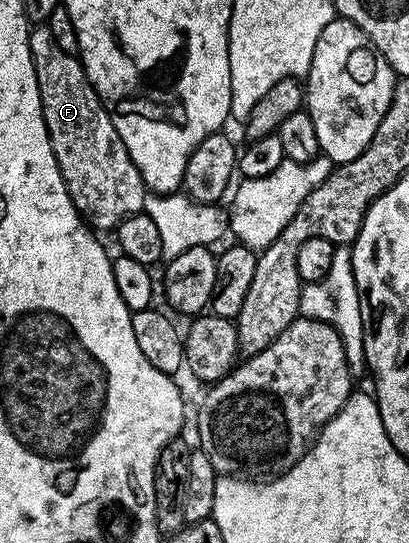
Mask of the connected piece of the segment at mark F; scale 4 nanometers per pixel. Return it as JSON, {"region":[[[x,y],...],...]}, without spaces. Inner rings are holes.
{"region":[[[47,25],[33,26],[28,32],[28,44],[34,61],[34,73],[38,77],[40,86],[40,100],[46,129],[52,142],[54,157],[58,161],[58,169],[72,198],[72,204],[76,206],[76,212],[89,227],[97,232],[111,232],[126,217],[143,212],[146,188],[142,177],[126,145],[122,145],[122,137],[118,137],[118,129],[114,129],[114,121],[108,116],[104,102],[93,89],[79,58],[66,53],[66,49],[58,46],[58,41],[54,41],[54,33],[50,33]]]}

